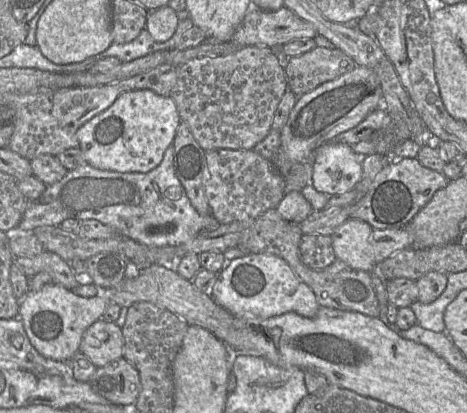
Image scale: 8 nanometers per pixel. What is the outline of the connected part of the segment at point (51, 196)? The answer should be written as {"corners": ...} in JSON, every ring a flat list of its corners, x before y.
{"corners":[[173,144,165,150,161,163,157,167,155,167,154,169,148,172,122,173,122,172,117,172,117,171,97,169,88,164,79,166,78,168,68,171,67,174,60,181,53,183,51,185,47,185,45,191,37,200,30,201,28,208,26,209,17,229,21,231,28,231,28,230,33,231,35,228,41,227,41,226,60,226,60,224,66,219,77,219,79,221,86,220,86,219,96,219,102,222,103,224,114,229,116,233,127,236,140,243,144,243,146,245,155,246,155,247,178,246,180,244,186,243,187,241,193,239,201,231,213,230,220,225,220,223,212,214,201,215,192,206,183,184,181,183,181,181,179,180,179,178,177,177,175,173]]}

